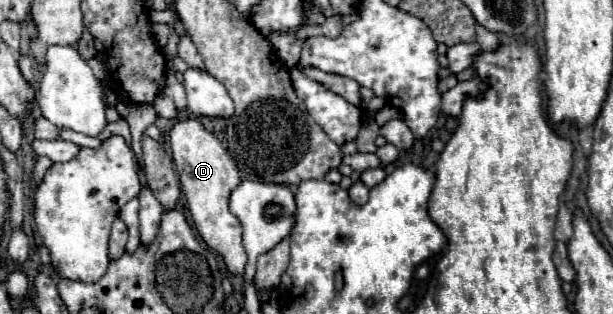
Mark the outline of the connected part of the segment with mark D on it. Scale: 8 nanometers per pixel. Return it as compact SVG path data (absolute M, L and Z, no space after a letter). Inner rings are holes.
M198 118L178 120L170 130L170 146L176 170L180 174L180 186L188 202L190 216L202 240L216 250L232 274L242 274L246 266L246 252L242 248L242 226L228 210L228 196L238 186L238 168L222 146L222 142L208 132Z

